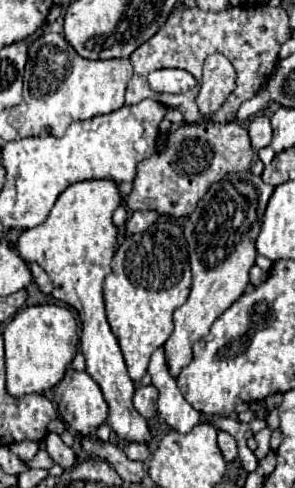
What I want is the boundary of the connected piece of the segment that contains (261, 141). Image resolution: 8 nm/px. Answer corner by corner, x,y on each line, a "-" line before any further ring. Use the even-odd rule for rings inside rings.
256,115
252,121
250,121
250,141
252,141
252,147
254,149
262,149
262,147
268,147
270,141
272,141
272,127
270,127
270,117
266,115

